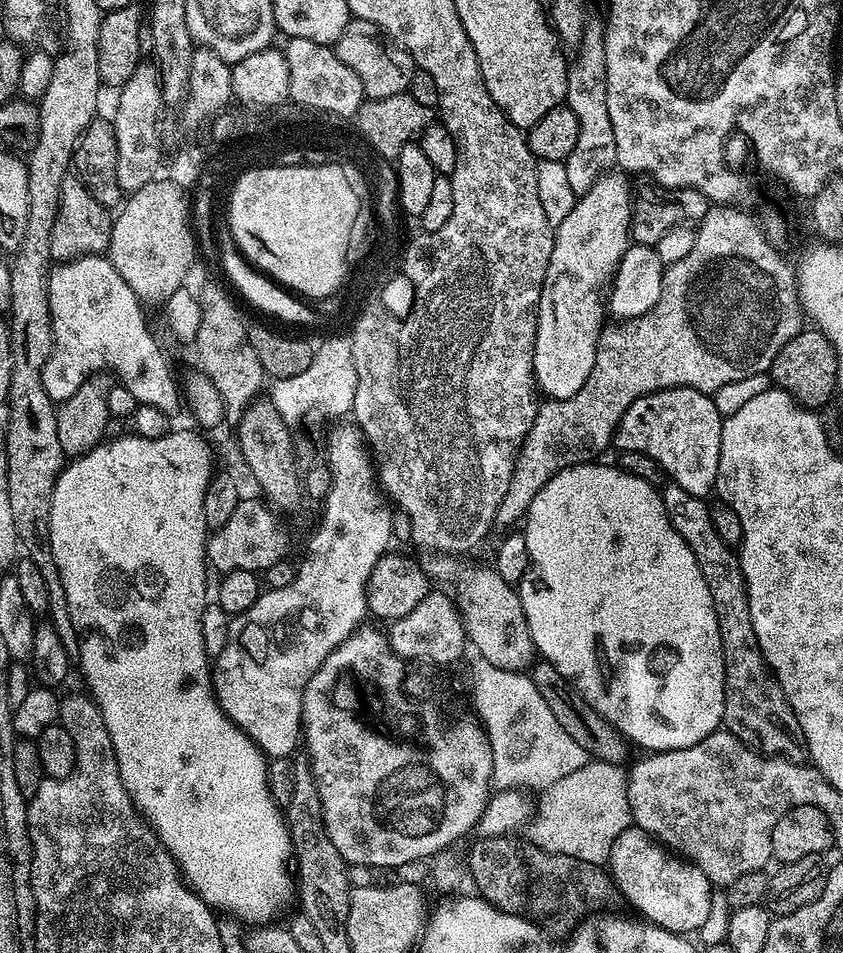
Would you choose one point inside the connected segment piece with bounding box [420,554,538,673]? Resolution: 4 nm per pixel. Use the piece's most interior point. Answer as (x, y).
(494, 622)

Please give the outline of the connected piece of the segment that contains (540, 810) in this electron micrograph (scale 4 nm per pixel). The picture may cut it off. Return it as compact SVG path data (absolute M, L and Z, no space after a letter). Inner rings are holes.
M592 760L543 789L539 796L540 805L537 808L535 805L534 815L526 824L526 839L543 852L566 854L582 862L604 866L609 863L618 834L633 827L628 778L618 764Z

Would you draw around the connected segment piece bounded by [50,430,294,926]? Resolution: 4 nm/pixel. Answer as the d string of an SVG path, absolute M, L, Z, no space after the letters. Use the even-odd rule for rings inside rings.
M173 430L157 440L143 440L141 436L127 434L121 440L101 442L86 455L77 456L65 463L56 480L50 502L50 550L62 574L66 606L70 606L70 618L74 622L76 637L80 639L78 659L80 668L84 671L84 680L88 683L87 691L100 707L106 730L110 730L110 742L118 758L118 774L132 805L155 832L160 845L172 855L184 883L202 897L209 908L217 913L229 912L232 915L229 917L248 926L264 926L275 921L272 919L287 906L288 899L291 896L293 899L294 896L294 876L290 871L290 861L293 859L292 839L288 833L285 813L273 798L268 785L268 760L260 747L229 716L224 715L216 701L216 692L212 689L210 658L206 654L206 642L202 640L202 614L210 596L210 565L206 559L210 529L202 514L202 498L206 494L206 486L212 481L214 469L212 448L199 436L201 433L196 432Z

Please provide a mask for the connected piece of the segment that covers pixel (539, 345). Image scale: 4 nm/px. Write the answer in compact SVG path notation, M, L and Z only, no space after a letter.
M605 171L597 177L590 190L577 199L574 210L554 228L554 250L550 250L550 266L546 266L540 304L536 307L534 342L536 385L545 397L553 400L565 400L578 394L586 378L590 378L590 370L594 370L596 343L600 341L601 330L606 327L606 293L630 245L634 188L632 192L629 177L623 171L612 171Z

